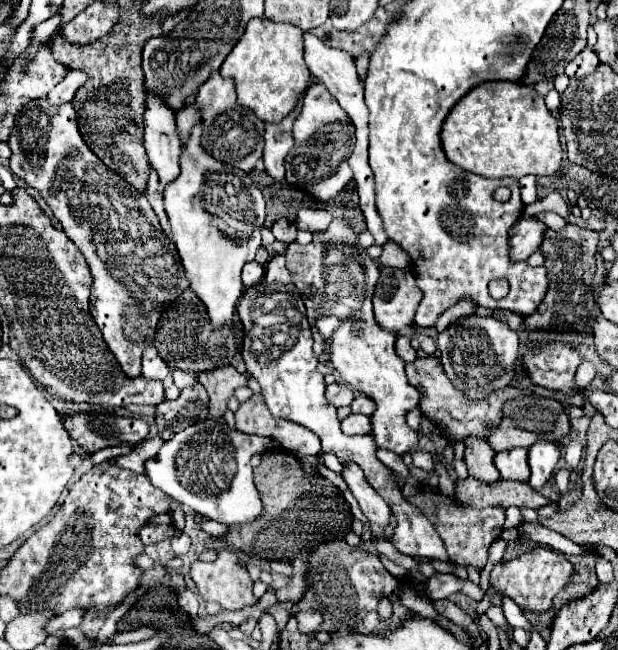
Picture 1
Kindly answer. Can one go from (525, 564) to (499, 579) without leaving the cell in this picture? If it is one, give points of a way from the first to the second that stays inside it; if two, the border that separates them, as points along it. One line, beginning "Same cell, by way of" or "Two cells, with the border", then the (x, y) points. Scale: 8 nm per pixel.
Same cell, by way of (511, 572)

